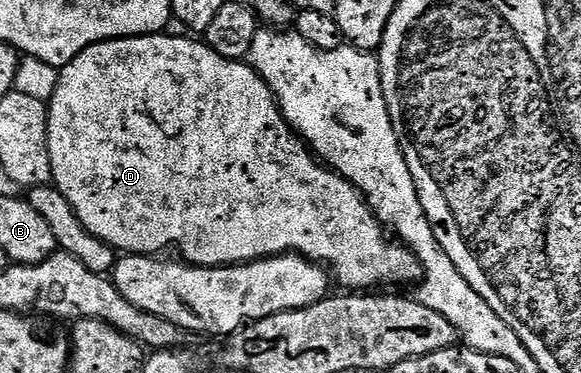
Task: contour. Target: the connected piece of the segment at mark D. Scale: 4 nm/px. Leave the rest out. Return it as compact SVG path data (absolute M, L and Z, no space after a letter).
M169 32L160 34L142 34L139 38L113 38L109 42L97 42L93 46L88 46L83 52L79 52L79 56L75 56L75 60L71 60L65 66L60 67L58 83L55 87L56 97L48 101L49 108L49 150L51 166L53 168L52 185L57 187L57 191L71 204L71 208L77 214L77 218L85 225L87 229L93 233L99 240L103 240L108 246L113 247L114 251L124 252L125 254L148 254L150 256L160 255L165 252L168 246L177 245L181 249L180 257L184 261L195 266L235 266L242 262L253 262L256 258L272 258L275 254L287 254L296 252L302 254L304 258L312 258L318 264L324 264L331 268L332 277L341 286L346 286L344 289L349 292L369 292L374 288L393 288L396 282L413 282L416 283L422 277L423 271L421 262L415 255L410 252L409 247L402 244L400 241L392 240L388 242L387 231L373 215L373 209L367 205L365 198L359 191L351 185L340 174L336 174L334 170L322 164L315 157L312 149L306 146L304 141L289 127L285 117L281 114L281 108L277 104L277 99L274 98L271 88L259 75L255 73L253 67L241 60L224 58L219 56L209 46L205 45L204 41L197 40L192 42L189 38L172 38Z

